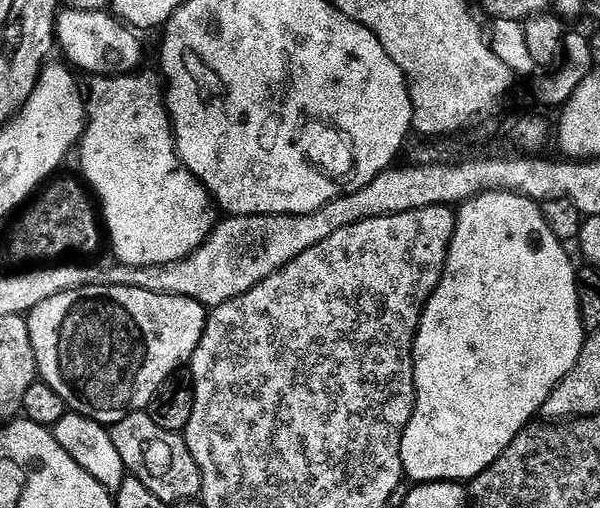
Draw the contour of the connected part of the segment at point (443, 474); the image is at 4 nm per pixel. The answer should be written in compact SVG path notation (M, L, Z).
M485 192L476 198L466 201L457 209L456 219L454 221L454 237L450 243L448 250L448 258L444 266L444 274L440 278L440 282L436 286L436 290L432 294L432 298L426 303L426 309L422 312L422 324L418 328L418 333L414 339L414 385L416 386L416 402L414 403L414 413L408 422L408 426L402 435L402 471L407 481L413 482L415 485L434 484L437 480L452 480L455 482L469 482L475 480L481 472L488 470L488 466L492 466L492 462L496 462L496 458L500 458L500 454L504 454L504 450L508 450L508 446L512 442L512 438L516 438L516 434L520 434L526 429L526 425L531 423L541 413L544 402L552 394L552 390L558 383L567 376L569 372L576 366L576 362L582 353L584 343L584 329L582 326L582 315L580 314L580 306L578 305L578 273L576 264L570 261L570 256L566 253L567 245L556 238L556 234L552 234L552 230L548 230L548 222L544 222L544 214L541 207L535 201L517 196L511 192Z

